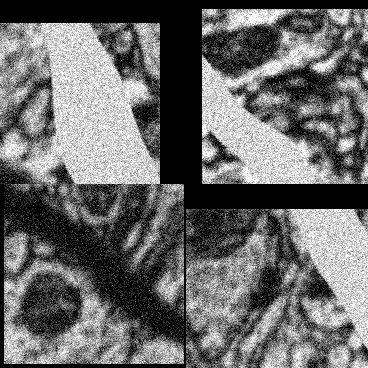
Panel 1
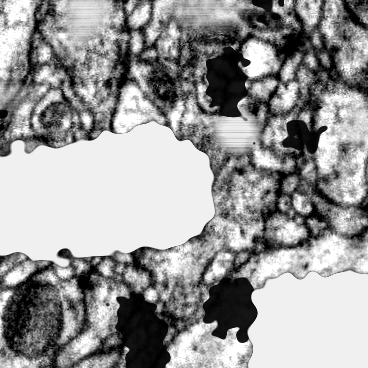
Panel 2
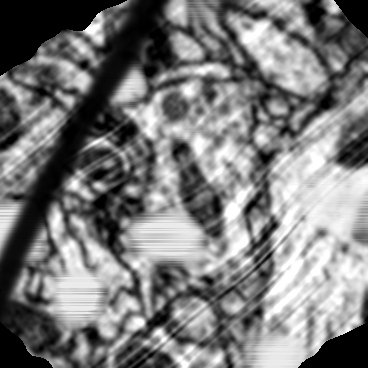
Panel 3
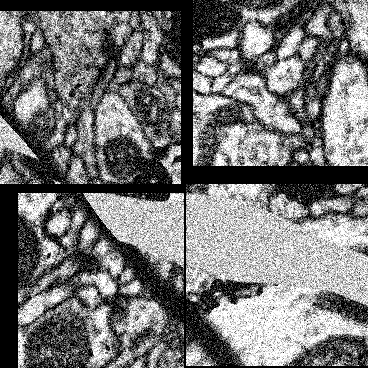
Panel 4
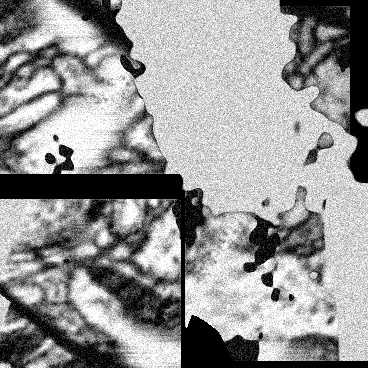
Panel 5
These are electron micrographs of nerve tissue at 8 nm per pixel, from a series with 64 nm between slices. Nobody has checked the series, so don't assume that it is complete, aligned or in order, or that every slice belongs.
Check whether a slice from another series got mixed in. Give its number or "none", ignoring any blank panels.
none

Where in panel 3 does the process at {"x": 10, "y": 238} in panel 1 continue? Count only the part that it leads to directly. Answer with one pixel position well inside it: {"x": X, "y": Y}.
{"x": 81, "y": 352}

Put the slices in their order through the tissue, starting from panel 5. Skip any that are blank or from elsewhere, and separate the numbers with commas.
5, 1, 3, 4, 2

